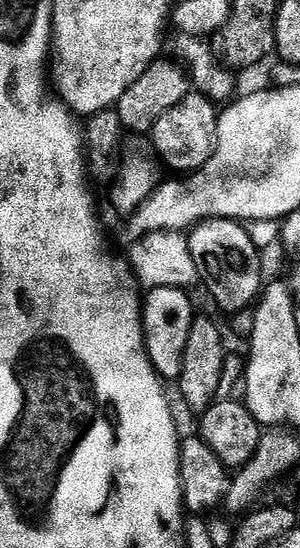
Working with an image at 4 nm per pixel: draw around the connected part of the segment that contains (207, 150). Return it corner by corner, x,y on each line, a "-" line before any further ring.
191,93
179,101
159,121
155,121
151,138
156,158
173,173
192,173
199,170
213,156
213,150
217,144
217,116
219,114
218,104
206,95

